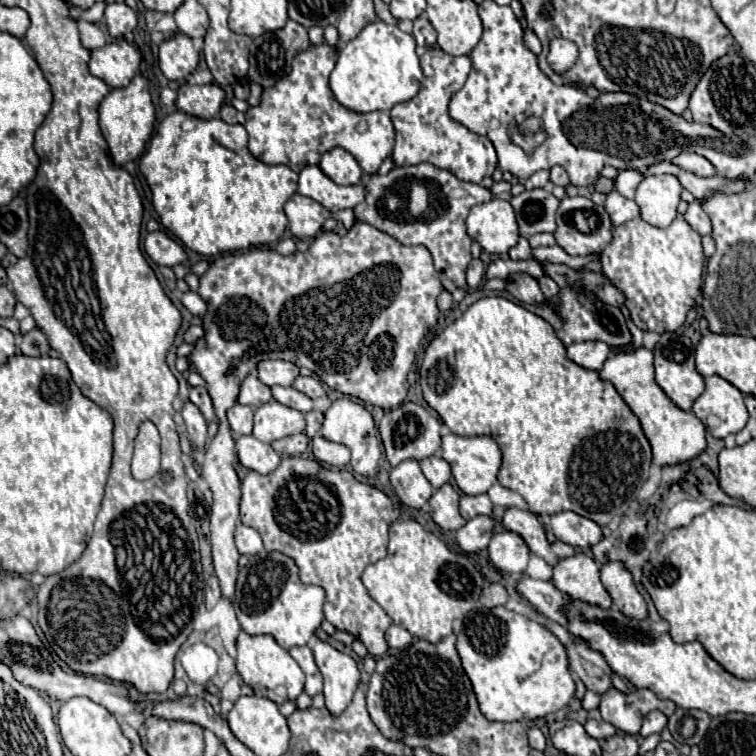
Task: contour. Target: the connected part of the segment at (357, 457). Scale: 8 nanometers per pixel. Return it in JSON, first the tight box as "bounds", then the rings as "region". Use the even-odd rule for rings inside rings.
{"bounds":[321,397,381,475],"region":[[[347,397],[333,401],[331,407],[325,411],[321,435],[329,441],[335,441],[335,443],[349,447],[351,467],[355,469],[355,473],[359,473],[359,475],[375,475],[377,473],[379,457],[381,457],[381,445],[379,445],[379,439],[377,439],[377,427],[373,423],[373,417],[363,405],[347,399]]]}

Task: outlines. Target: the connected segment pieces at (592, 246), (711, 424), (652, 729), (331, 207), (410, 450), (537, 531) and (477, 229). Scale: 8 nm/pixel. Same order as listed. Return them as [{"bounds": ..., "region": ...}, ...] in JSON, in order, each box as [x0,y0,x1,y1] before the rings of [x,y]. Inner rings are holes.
[{"bounds":[555,197,613,257],"region":[[[565,197],[557,209],[557,231],[555,231],[557,245],[573,255],[573,257],[587,257],[593,253],[601,253],[613,239],[613,223],[603,205],[595,205],[587,197]],[[575,211],[595,211],[601,219],[601,225],[591,233],[581,233],[573,221],[571,213]]]},{"bounds":[691,375,749,439],"region":[[[719,375],[705,379],[705,391],[699,395],[691,411],[717,439],[725,439],[729,433],[739,433],[749,419],[741,391]]]},{"bounds":[639,711,667,737],"region":[[[651,711],[645,721],[643,721],[643,727],[639,731],[641,737],[647,737],[651,733],[661,733],[661,729],[667,725],[667,717],[661,713],[661,711]]]},{"bounds":[297,165,365,213],"region":[[[317,165],[305,167],[299,173],[297,191],[305,197],[315,199],[331,213],[337,213],[337,211],[347,209],[347,207],[355,207],[365,197],[363,185],[351,185],[351,187],[337,185]]]},{"bounds":[379,401,441,467],"region":[[[405,401],[397,409],[391,409],[383,415],[379,423],[379,435],[385,447],[385,457],[391,463],[391,467],[397,467],[401,461],[415,459],[421,461],[425,457],[431,457],[433,453],[439,451],[441,437],[439,437],[439,421],[421,405]]]},{"bounds":[503,507,575,565],"region":[[[509,507],[503,513],[503,527],[507,531],[513,531],[517,535],[523,537],[523,541],[529,545],[531,553],[545,559],[549,565],[555,565],[557,561],[575,555],[575,549],[567,543],[553,543],[549,545],[545,539],[545,529],[539,523],[539,519],[527,511],[527,509],[517,509],[517,507]]]},{"bounds":[467,199,519,255],"region":[[[493,199],[475,205],[467,217],[467,235],[491,255],[505,255],[519,241],[517,221],[509,201]]]}]

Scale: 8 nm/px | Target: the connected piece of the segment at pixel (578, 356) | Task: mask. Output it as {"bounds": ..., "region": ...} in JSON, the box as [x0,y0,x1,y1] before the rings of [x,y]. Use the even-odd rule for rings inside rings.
{"bounds":[567,341,609,371],"region":[[[583,341],[583,343],[571,343],[567,347],[567,357],[581,365],[583,369],[591,369],[591,371],[601,371],[603,363],[609,357],[609,347],[601,341]]]}

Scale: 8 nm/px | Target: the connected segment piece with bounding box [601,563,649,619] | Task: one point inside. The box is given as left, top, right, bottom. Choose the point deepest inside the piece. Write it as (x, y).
(619, 584)

